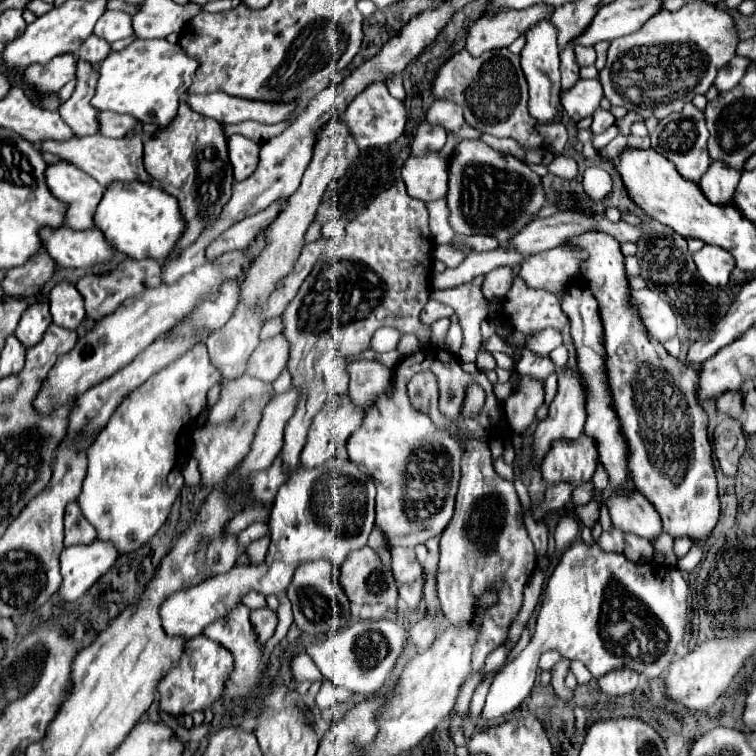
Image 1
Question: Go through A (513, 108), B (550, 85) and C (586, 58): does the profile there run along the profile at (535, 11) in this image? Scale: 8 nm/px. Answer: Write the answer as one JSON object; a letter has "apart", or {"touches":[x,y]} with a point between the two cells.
{"A":{"touches":[484,51]},"B":{"touches":[536,24]},"C":"apart"}

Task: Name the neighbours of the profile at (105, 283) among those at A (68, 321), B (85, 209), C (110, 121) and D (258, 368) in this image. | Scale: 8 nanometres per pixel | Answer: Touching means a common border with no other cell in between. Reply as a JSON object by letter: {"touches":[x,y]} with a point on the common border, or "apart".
{"A":{"touches":[82,298]},"B":"apart","C":"apart","D":"apart"}

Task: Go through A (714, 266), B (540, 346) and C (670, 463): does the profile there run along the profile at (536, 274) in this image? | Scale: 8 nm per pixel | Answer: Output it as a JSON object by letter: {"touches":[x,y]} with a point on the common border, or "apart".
{"A":"apart","B":"apart","C":{"touches":[582,261]}}

